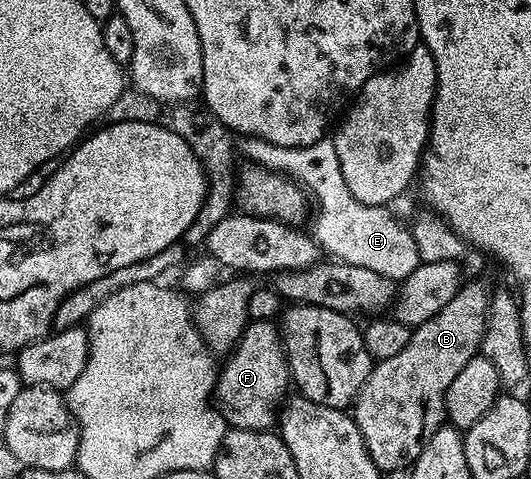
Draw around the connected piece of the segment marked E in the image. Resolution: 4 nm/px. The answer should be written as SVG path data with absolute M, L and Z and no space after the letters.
M240 136L236 140L236 150L240 156L264 169L284 173L303 186L304 190L317 203L319 212L311 219L312 236L316 244L332 258L347 265L366 267L386 278L401 283L421 263L415 236L410 228L402 225L391 213L388 206L372 206L361 203L350 194L349 187L342 178L341 163L338 162L337 149L332 138L326 137L308 147L278 147L260 137Z

